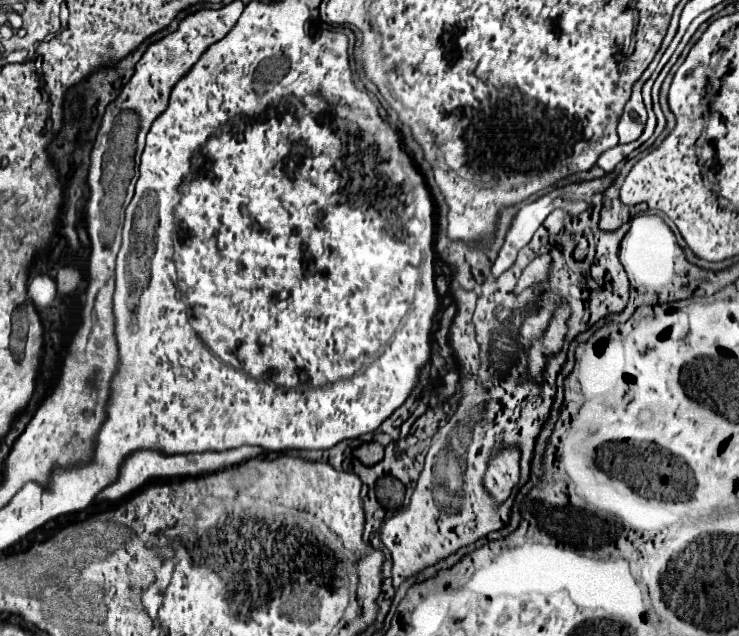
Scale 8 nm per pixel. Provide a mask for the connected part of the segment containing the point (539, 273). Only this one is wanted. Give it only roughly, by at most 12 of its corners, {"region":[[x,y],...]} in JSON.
{"region":[[538,256],[524,268],[516,294],[544,282],[550,256]]}

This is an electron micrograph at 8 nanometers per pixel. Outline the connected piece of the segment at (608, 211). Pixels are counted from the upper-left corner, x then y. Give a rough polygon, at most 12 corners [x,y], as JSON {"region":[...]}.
{"region":[[626,162],[620,176],[604,192],[600,228],[616,230],[630,216],[648,210],[646,204],[620,202],[620,184],[628,176]]}

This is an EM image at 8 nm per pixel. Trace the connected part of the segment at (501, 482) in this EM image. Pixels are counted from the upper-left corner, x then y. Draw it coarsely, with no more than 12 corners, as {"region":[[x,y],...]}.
{"region":[[520,450],[492,458],[484,486],[504,502],[520,478]]}

